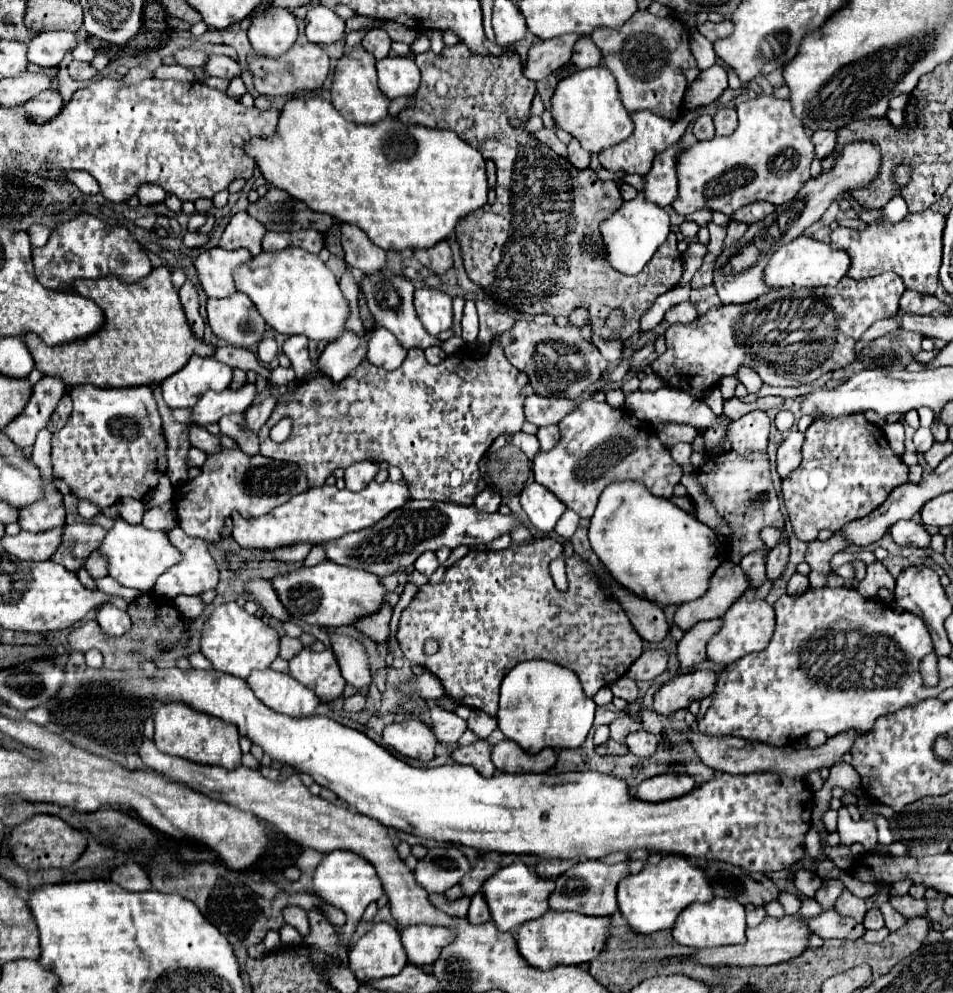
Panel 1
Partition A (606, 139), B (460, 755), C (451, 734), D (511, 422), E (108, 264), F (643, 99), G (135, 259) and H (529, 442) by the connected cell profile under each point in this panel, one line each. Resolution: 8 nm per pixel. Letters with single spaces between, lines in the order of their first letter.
A
B
C
D
E G
F
H

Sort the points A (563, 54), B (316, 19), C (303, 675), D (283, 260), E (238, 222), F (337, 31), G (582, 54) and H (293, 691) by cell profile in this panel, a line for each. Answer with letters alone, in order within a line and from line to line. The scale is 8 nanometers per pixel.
A
B F
C
D
E
G
H

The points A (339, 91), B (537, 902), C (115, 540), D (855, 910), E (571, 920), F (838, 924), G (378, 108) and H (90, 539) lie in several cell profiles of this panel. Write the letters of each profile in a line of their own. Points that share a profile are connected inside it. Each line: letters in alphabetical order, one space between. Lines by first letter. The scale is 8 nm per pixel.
A G
B
C
D
E
F
H

